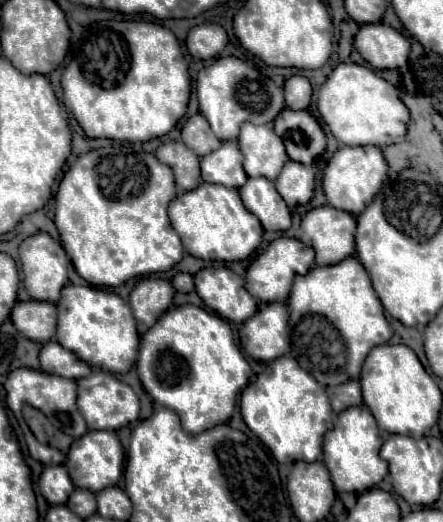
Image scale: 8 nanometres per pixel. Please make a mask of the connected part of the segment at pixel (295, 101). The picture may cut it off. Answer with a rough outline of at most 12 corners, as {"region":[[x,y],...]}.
{"region":[[303,76],[285,82],[285,104],[305,110],[311,104],[311,84]]}

